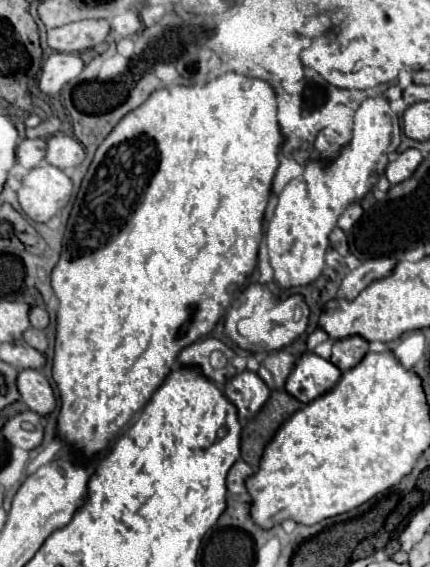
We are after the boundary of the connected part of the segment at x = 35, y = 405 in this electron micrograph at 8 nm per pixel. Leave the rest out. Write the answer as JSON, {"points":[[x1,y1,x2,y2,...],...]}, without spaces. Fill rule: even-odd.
{"points":[[30,368,20,370,16,382,18,382,18,392,20,392,22,400,26,402,26,406,32,412,38,412,40,416,44,416,54,410,54,406,56,406,54,392,42,372,30,370]]}

